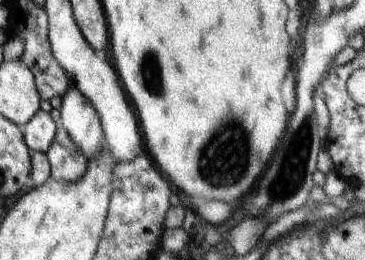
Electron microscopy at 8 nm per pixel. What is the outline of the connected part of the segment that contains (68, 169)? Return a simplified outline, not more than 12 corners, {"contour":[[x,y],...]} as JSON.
{"contour":[[63,126],[46,156],[51,180],[77,182],[87,158]]}

